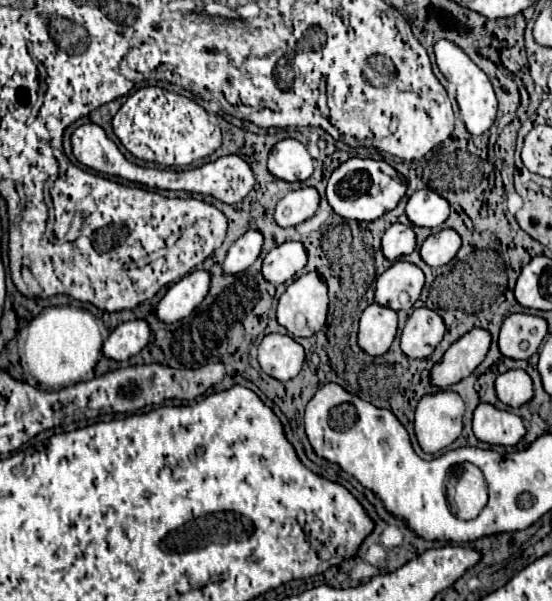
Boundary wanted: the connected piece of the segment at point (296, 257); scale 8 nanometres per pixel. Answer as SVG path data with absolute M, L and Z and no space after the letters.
M283 242L269 250L261 274L271 284L283 284L307 264L307 252L299 242Z

